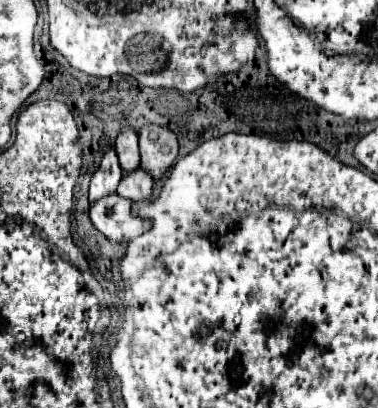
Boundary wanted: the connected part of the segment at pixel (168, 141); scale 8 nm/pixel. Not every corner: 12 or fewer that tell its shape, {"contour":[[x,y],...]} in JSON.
{"contour":[[166,127],[140,129],[140,167],[160,181],[178,157]]}

